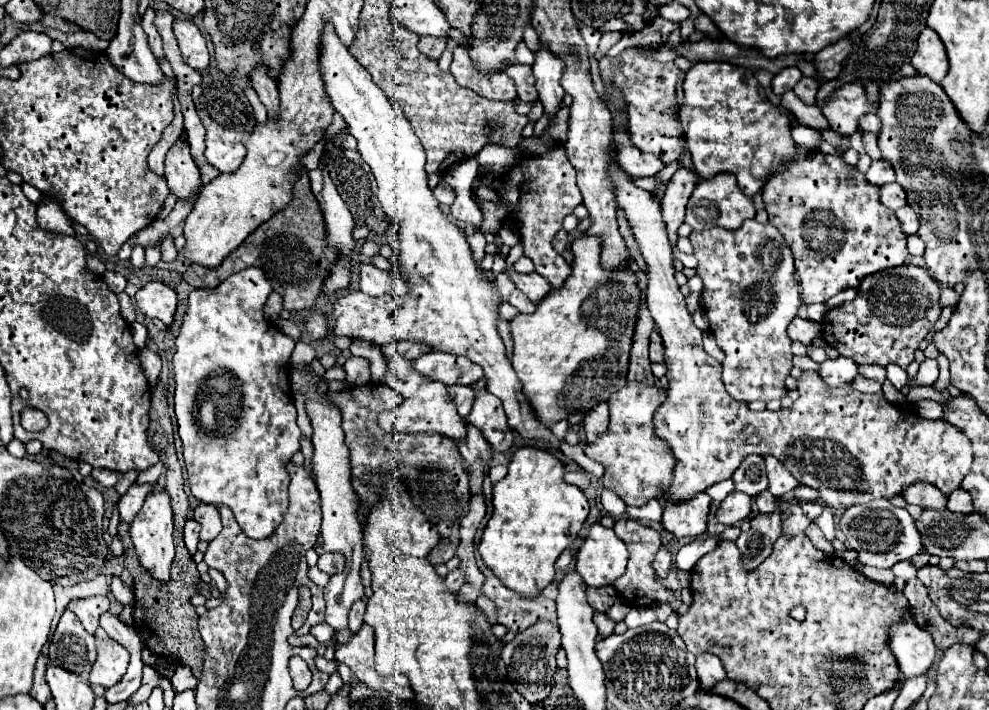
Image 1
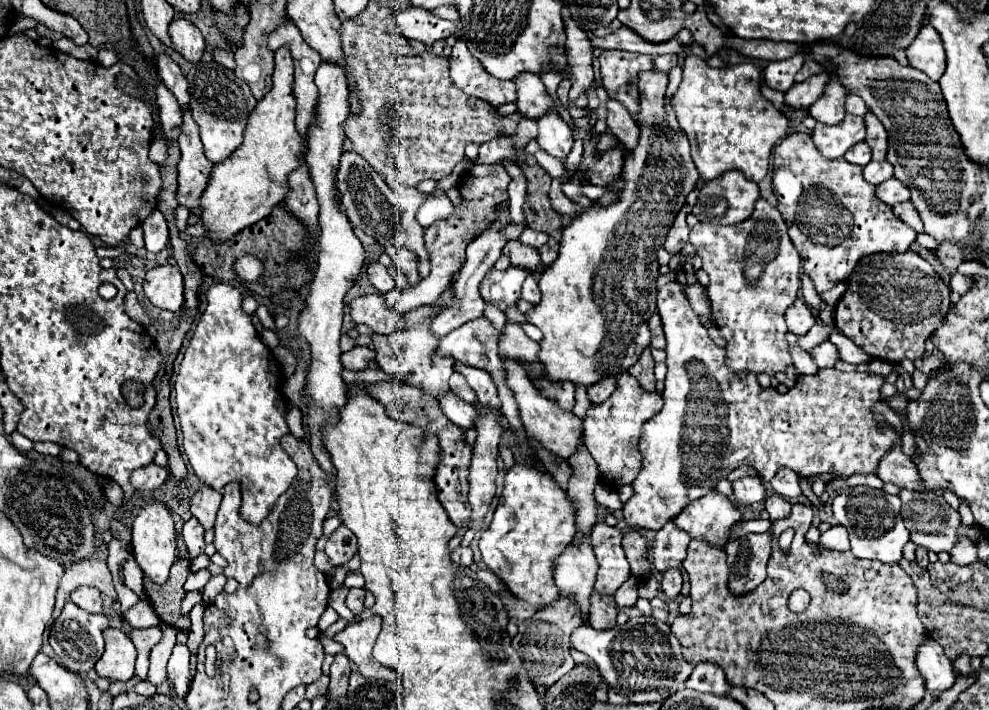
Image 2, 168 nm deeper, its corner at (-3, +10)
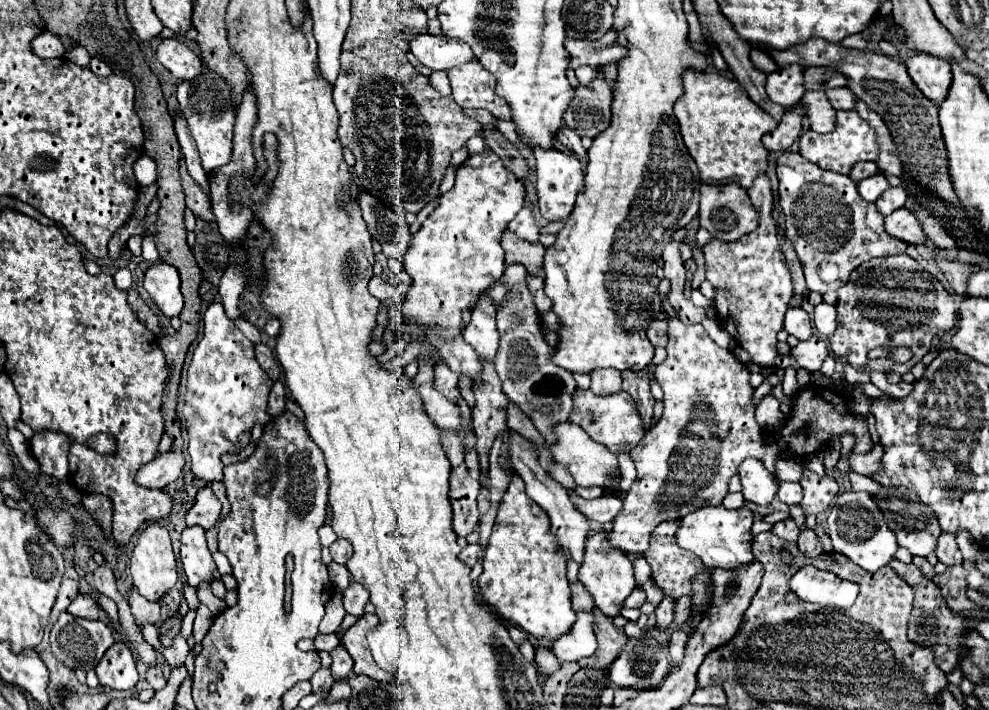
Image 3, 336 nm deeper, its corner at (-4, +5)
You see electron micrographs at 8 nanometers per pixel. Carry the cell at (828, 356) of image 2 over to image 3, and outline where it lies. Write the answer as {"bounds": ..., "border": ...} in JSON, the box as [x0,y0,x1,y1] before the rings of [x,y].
{"bounds":[790,335,828,373],"border":[[[812,335],[806,341],[798,341],[798,345],[790,349],[790,355],[798,363],[798,367],[806,369],[808,373],[816,373],[822,361],[828,357],[828,347],[818,335]]]}

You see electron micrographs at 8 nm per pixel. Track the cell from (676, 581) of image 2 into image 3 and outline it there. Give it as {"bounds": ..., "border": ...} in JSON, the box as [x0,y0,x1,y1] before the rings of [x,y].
{"bounds":[656,597,674,631],"border":[[[664,597],[662,603],[658,605],[658,609],[656,609],[656,629],[658,631],[668,631],[670,629],[672,619],[674,619],[672,607],[674,607],[674,599],[668,599],[668,597]]]}

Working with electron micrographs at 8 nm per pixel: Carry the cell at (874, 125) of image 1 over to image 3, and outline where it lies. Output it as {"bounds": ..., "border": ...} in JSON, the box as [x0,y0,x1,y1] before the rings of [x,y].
{"bounds":[826,87,854,111],"border":[[[848,87],[828,89],[826,97],[828,97],[828,101],[832,103],[834,109],[846,109],[846,111],[854,109],[854,95],[852,95],[852,91],[848,91]]]}

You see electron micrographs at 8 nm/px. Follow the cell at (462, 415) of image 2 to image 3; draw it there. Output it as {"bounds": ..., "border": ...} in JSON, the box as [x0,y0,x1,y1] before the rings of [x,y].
{"bounds":[434,359,460,403],"border":[[[436,359],[434,371],[436,371],[436,389],[440,389],[440,393],[448,395],[448,399],[452,399],[452,401],[456,403],[456,399],[460,397],[456,373],[450,371],[448,365],[446,365],[442,359]]]}

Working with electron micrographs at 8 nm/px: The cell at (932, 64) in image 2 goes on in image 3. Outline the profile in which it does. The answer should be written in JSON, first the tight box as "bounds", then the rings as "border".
{"bounds":[906,55,952,105],"border":[[[914,55],[906,61],[906,67],[914,85],[932,103],[940,105],[948,97],[952,85],[950,63],[942,59],[930,59],[930,55]]]}

